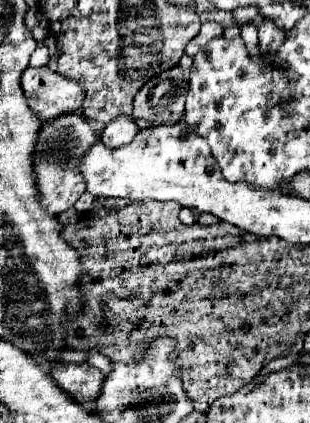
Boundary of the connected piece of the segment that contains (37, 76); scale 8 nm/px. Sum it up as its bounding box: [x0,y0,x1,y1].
[22,66,84,122]

